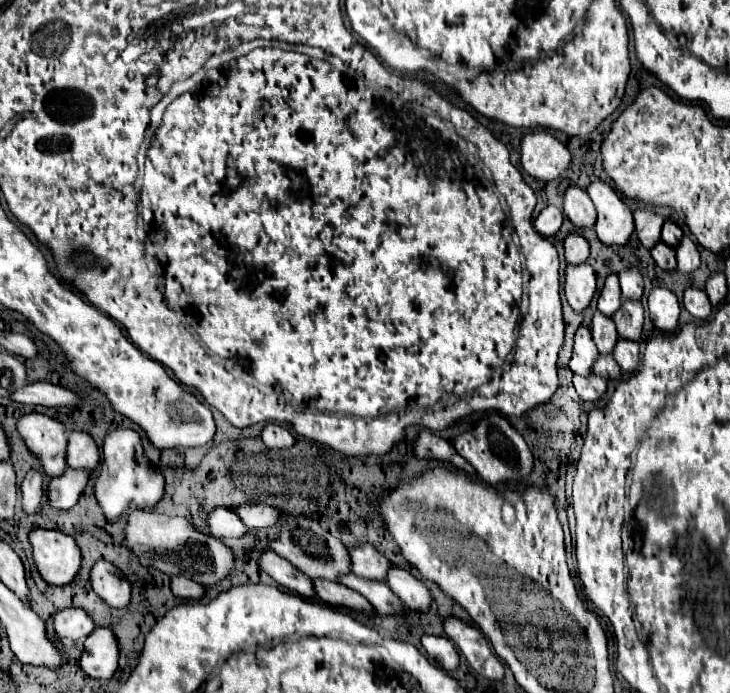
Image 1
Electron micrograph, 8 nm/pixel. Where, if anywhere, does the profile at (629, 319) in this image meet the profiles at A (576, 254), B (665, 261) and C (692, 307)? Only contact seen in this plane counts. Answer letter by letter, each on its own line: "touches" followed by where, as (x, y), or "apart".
A: apart
B: apart
C: apart

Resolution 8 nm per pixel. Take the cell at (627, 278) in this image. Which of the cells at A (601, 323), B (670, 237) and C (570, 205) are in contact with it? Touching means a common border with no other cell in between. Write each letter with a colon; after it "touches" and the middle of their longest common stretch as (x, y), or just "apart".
A: apart
B: apart
C: apart

